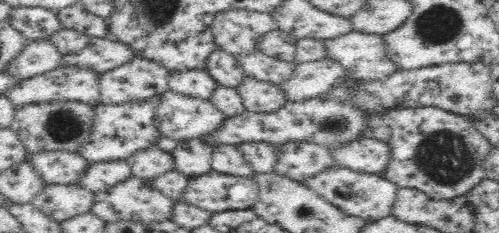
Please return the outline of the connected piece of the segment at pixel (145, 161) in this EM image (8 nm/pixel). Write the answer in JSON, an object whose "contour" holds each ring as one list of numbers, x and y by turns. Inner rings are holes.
{"contour":[[158,146,139,150,125,159,131,167,134,177,151,180,155,176,166,174,169,170,175,169,171,153,161,150]]}

